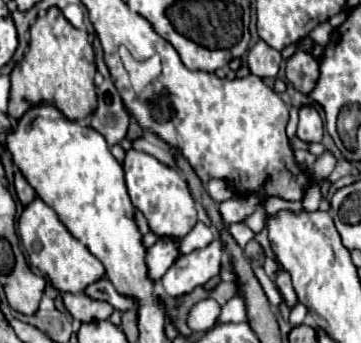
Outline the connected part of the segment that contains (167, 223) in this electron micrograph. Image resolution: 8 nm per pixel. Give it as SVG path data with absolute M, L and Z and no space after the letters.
M131 149L125 153L123 171L125 171L131 203L145 215L151 231L157 237L183 239L197 225L197 211L195 211L193 197L189 193L185 179L181 179L177 169L163 165L161 161L157 161L147 153Z

